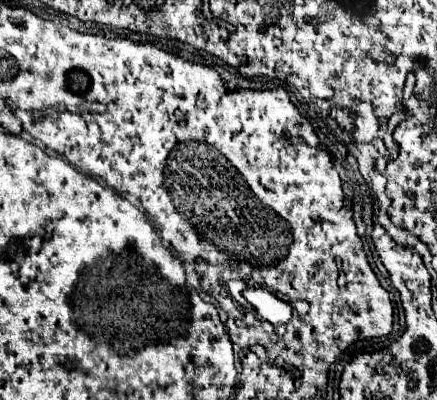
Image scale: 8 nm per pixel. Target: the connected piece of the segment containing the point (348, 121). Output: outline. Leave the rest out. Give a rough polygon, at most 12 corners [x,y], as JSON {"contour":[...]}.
{"contour":[[330,110],[332,116],[348,134],[354,130],[352,112]]}

